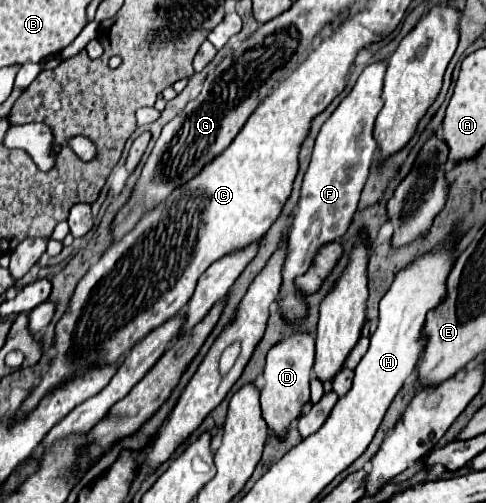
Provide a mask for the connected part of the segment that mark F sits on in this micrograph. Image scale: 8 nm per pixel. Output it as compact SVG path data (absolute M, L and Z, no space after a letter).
M374 61L372 65L368 65L360 73L352 91L342 99L342 103L328 117L328 121L322 125L316 137L312 161L304 175L296 219L288 233L288 257L282 269L284 295L280 299L280 307L288 319L302 317L306 311L304 303L300 301L300 293L294 289L294 277L308 271L312 257L324 243L336 241L344 235L358 207L360 191L368 177L370 161L376 149L372 133L374 133L376 115L380 113L382 107L384 71L386 71L386 61Z

